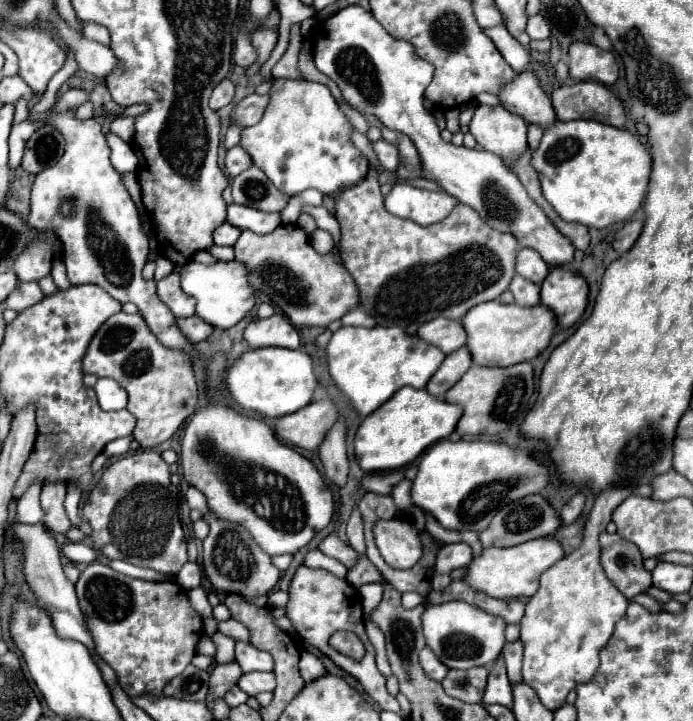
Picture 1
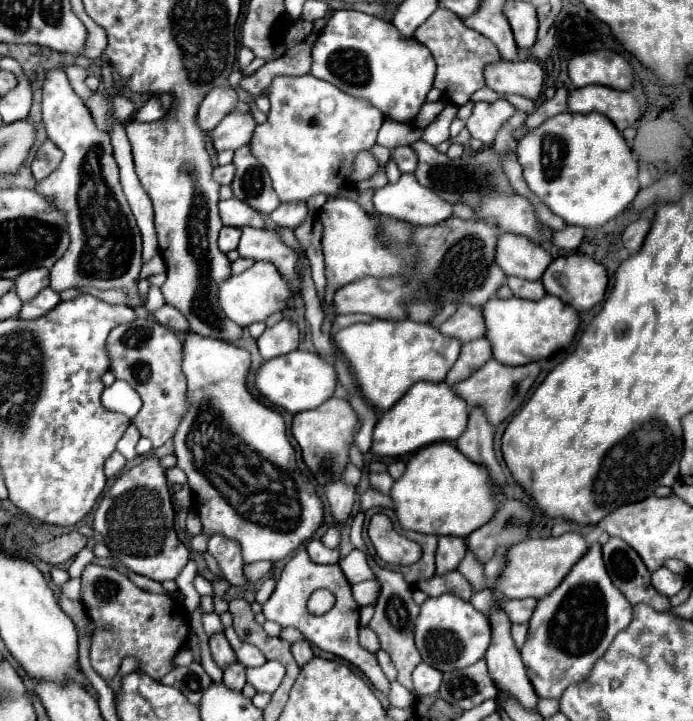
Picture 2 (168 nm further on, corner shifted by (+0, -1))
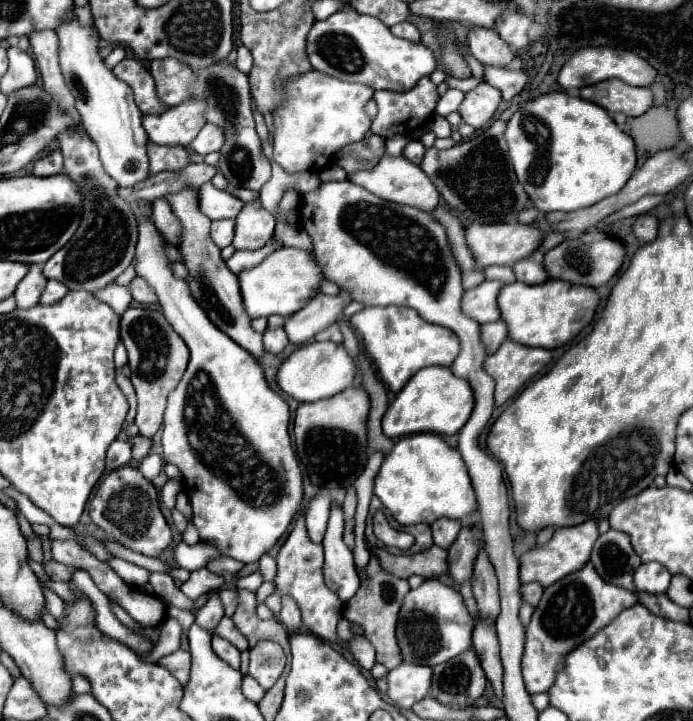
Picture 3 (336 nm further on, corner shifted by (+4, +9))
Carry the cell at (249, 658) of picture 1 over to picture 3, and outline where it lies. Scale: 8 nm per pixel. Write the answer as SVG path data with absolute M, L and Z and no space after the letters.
M222 617L222 621L220 621L220 625L216 625L216 631L212 631L214 635L220 635L222 639L226 639L226 641L230 641L234 647L238 647L240 651L244 651L244 649L248 649L248 641L246 641L246 637L236 629L236 625L234 625L234 621L230 619L230 617Z

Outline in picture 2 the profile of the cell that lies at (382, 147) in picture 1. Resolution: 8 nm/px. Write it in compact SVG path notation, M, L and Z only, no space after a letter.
M396 147L392 151L392 159L396 161L400 173L412 173L416 169L416 155L410 147Z

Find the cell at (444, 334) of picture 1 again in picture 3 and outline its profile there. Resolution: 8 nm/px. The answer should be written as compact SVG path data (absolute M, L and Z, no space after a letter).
M484 281L478 287L468 289L462 297L462 311L480 325L498 321L500 311L496 305L496 293L500 293L502 287L504 283L500 281Z

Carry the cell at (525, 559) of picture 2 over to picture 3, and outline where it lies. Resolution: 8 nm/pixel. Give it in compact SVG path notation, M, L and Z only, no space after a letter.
M586 521L582 525L576 525L576 527L556 529L552 539L544 547L532 549L530 553L520 557L520 579L524 583L538 581L542 587L548 587L560 579L564 579L568 573L580 571L588 563L590 553L592 553L592 545L596 543L598 535L600 533L598 533L596 521Z

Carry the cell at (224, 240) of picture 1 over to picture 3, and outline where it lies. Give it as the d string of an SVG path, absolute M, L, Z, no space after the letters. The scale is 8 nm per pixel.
M232 219L212 221L210 237L212 237L212 241L214 241L220 249L224 249L226 245L232 243L232 237L234 237L234 221L232 221Z

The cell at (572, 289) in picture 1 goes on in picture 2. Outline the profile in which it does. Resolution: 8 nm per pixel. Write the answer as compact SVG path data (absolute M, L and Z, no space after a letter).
M568 255L568 257L558 257L550 263L546 273L542 275L542 283L548 295L562 299L576 311L588 311L602 301L606 285L608 285L608 275L606 275L606 269L592 259L582 255Z

